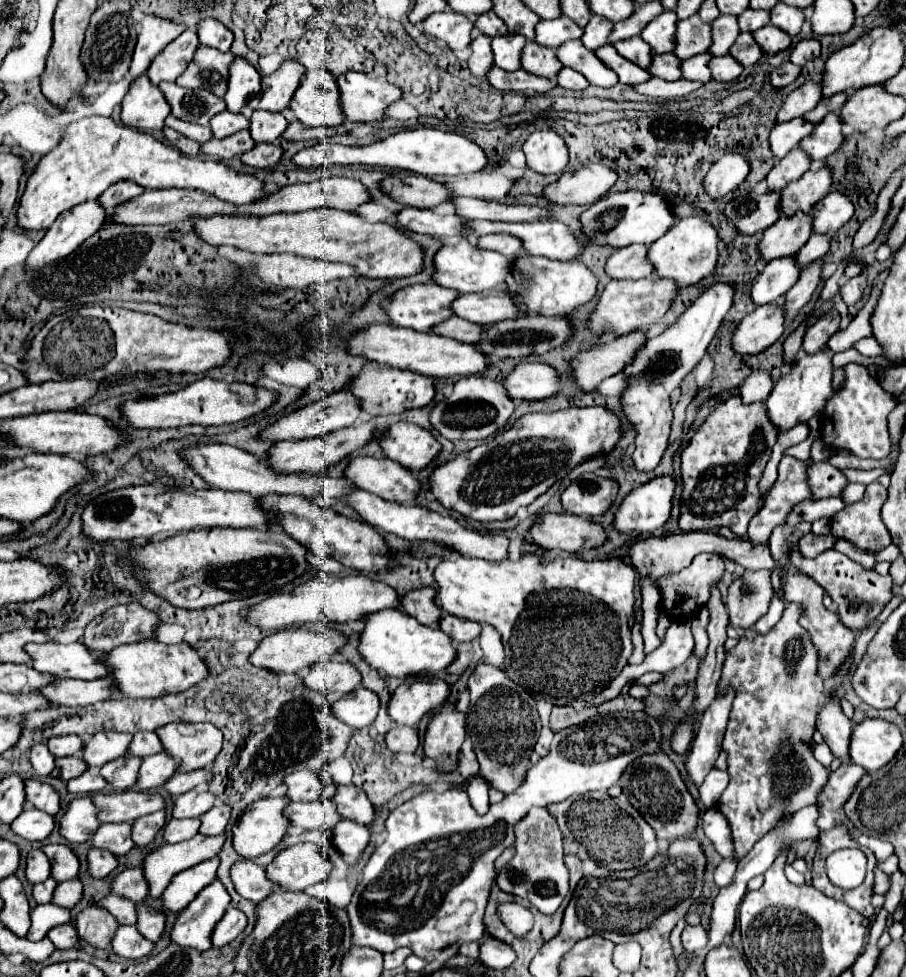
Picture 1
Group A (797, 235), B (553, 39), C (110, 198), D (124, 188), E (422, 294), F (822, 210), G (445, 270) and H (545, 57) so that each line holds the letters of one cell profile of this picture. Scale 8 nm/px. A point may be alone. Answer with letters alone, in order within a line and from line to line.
A
B
C D
E
F
G
H

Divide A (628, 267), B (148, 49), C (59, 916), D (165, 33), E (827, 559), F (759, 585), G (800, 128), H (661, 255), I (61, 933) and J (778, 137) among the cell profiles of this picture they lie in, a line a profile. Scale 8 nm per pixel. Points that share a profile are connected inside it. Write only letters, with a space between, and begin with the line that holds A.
A
B D
C
E
F
G J
H
I

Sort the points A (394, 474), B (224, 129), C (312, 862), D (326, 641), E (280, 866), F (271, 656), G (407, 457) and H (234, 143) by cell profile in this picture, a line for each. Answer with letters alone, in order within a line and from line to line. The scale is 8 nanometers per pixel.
A
B
C E
D F
G
H

